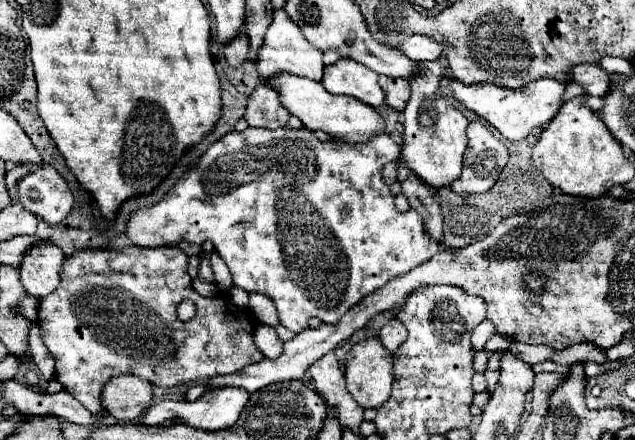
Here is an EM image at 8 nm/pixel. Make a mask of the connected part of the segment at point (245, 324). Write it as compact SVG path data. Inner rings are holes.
M126 247L120 251L84 249L66 257L60 287L40 299L38 325L48 351L56 359L56 381L72 393L92 415L104 413L100 401L104 385L112 377L136 375L156 387L178 387L190 381L210 379L214 375L230 375L242 367L262 361L264 355L254 343L256 321L242 307L234 307L230 297L202 297L192 289L188 275L188 257L178 247L140 249ZM182 299L196 303L196 315L190 321L180 321L176 305Z

